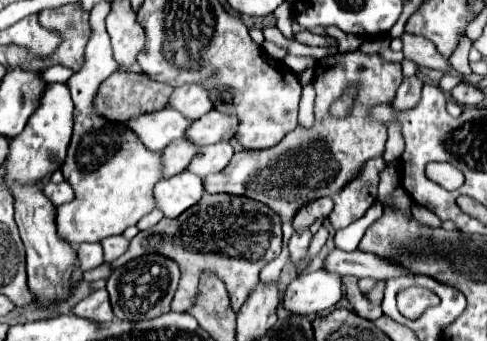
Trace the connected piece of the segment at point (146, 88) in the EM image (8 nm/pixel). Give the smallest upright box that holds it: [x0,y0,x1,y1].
[95,73,173,121]

